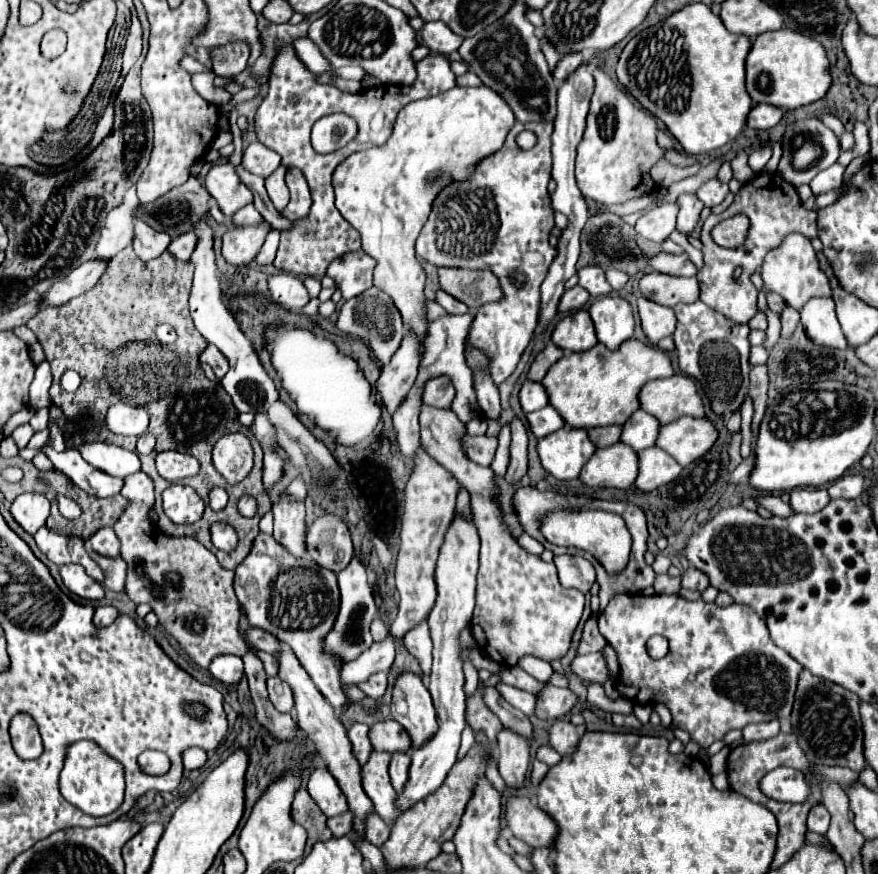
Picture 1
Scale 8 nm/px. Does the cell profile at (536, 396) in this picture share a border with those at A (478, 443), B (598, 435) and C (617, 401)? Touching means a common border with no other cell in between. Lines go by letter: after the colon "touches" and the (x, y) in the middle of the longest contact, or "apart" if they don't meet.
A: apart
B: apart
C: touches (545, 392)

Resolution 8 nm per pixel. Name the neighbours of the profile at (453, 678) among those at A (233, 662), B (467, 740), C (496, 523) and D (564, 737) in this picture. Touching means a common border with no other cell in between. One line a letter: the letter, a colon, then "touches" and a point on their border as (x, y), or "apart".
A: apart
B: touches (460, 741)
C: touches (477, 571)
D: apart

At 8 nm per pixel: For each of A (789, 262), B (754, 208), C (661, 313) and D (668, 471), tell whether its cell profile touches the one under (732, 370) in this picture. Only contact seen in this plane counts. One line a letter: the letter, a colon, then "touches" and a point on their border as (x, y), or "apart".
A: apart
B: touches (721, 314)
C: touches (676, 320)
D: apart

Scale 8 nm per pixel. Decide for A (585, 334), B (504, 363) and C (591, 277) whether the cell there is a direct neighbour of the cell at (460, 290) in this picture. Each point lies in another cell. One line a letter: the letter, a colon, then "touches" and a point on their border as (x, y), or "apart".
A: apart
B: touches (480, 269)
C: apart

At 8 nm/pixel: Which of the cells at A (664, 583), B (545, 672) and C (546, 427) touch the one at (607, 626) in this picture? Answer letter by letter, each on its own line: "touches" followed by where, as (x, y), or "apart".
A: touches (666, 593)
B: apart
C: apart

